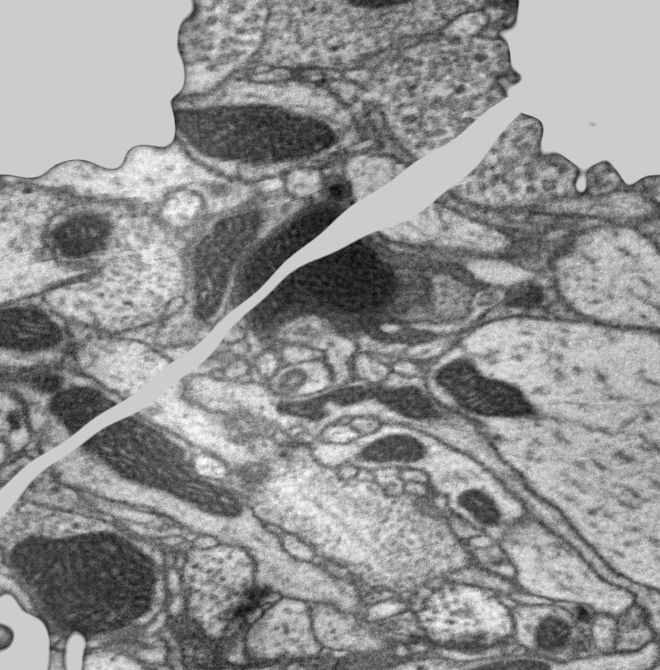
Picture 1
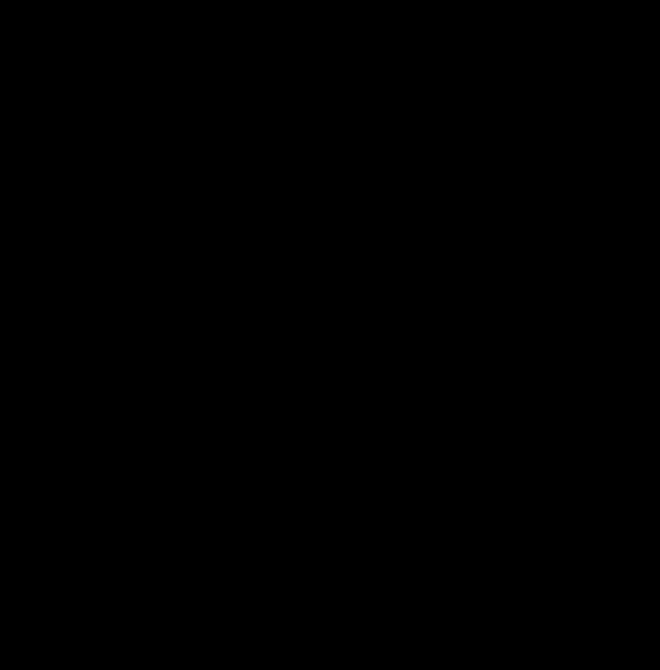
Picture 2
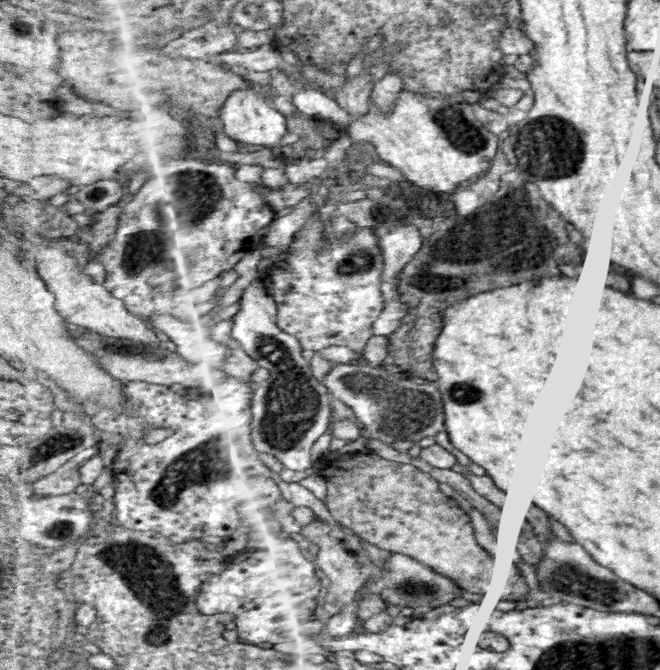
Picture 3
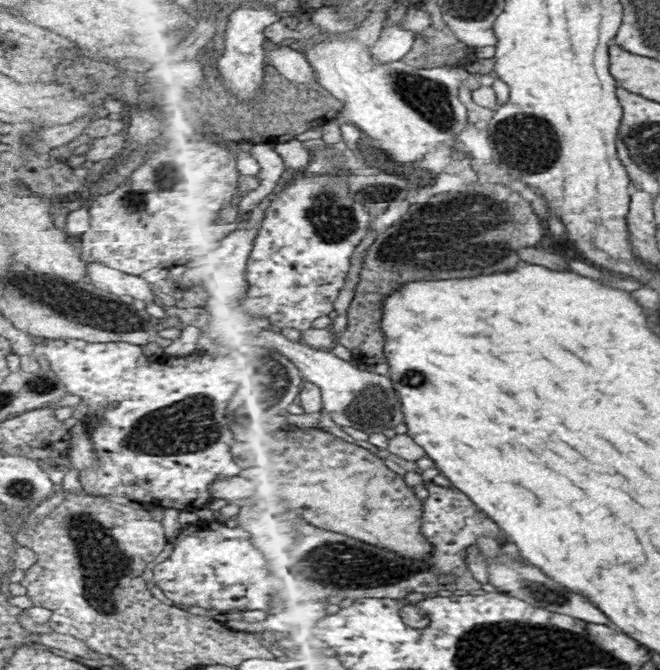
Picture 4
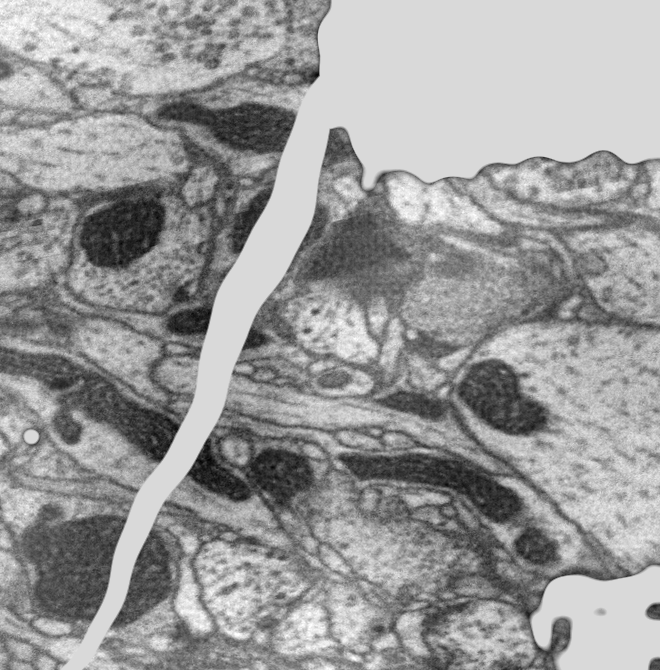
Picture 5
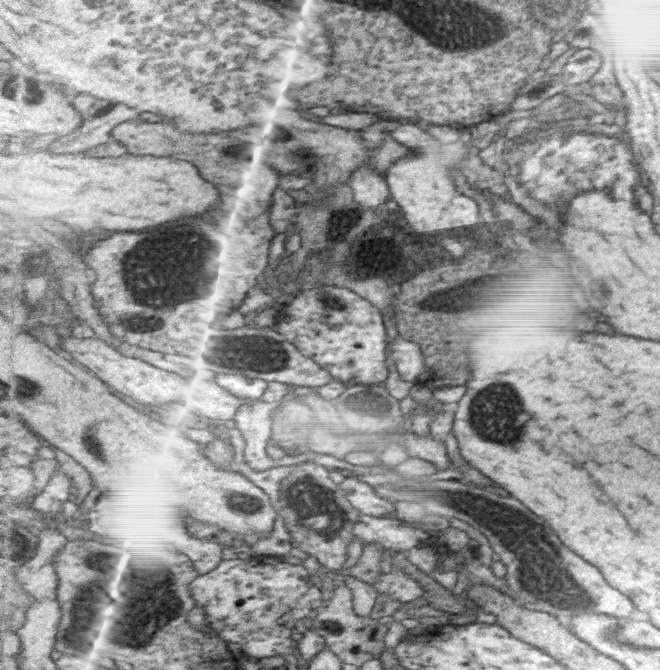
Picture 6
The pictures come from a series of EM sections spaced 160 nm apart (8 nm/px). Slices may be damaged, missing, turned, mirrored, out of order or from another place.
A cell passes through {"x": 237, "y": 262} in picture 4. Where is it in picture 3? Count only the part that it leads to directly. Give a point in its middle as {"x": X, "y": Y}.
{"x": 290, "y": 411}

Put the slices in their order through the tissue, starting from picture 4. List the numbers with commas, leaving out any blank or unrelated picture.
4, 3, 6, 5, 1

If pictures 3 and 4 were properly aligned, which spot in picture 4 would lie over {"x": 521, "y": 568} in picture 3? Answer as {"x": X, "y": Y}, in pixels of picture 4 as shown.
{"x": 448, "y": 554}

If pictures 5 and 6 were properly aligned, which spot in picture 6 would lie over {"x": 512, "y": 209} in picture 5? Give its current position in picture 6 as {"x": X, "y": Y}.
{"x": 529, "y": 236}

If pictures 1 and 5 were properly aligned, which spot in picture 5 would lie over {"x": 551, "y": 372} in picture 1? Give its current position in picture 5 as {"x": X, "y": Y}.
{"x": 590, "y": 390}

